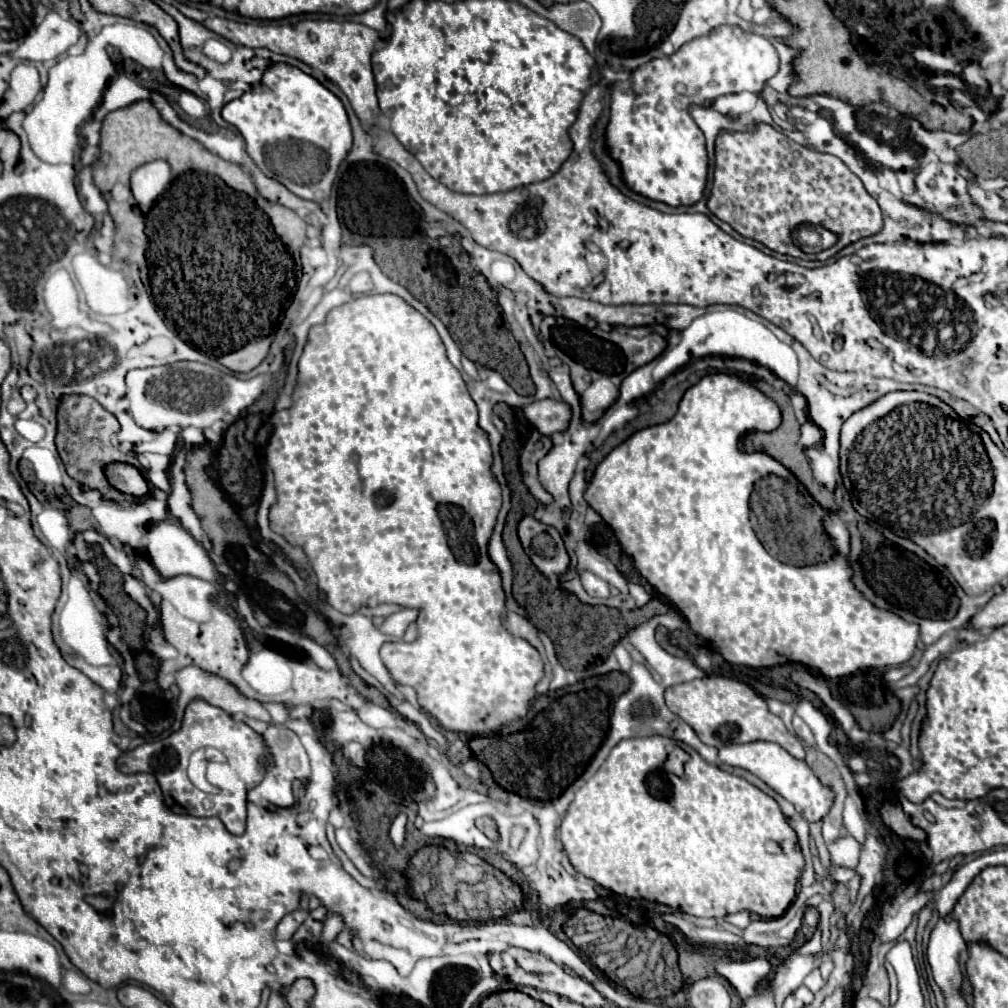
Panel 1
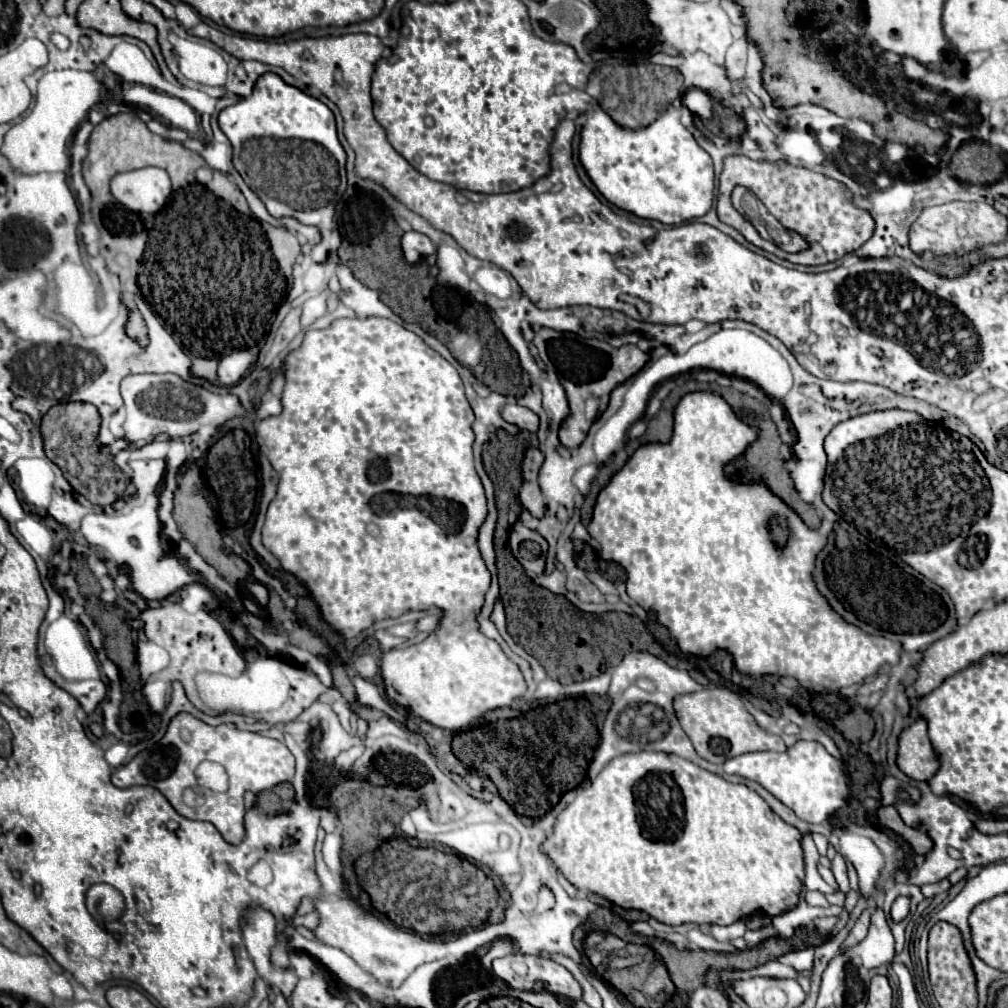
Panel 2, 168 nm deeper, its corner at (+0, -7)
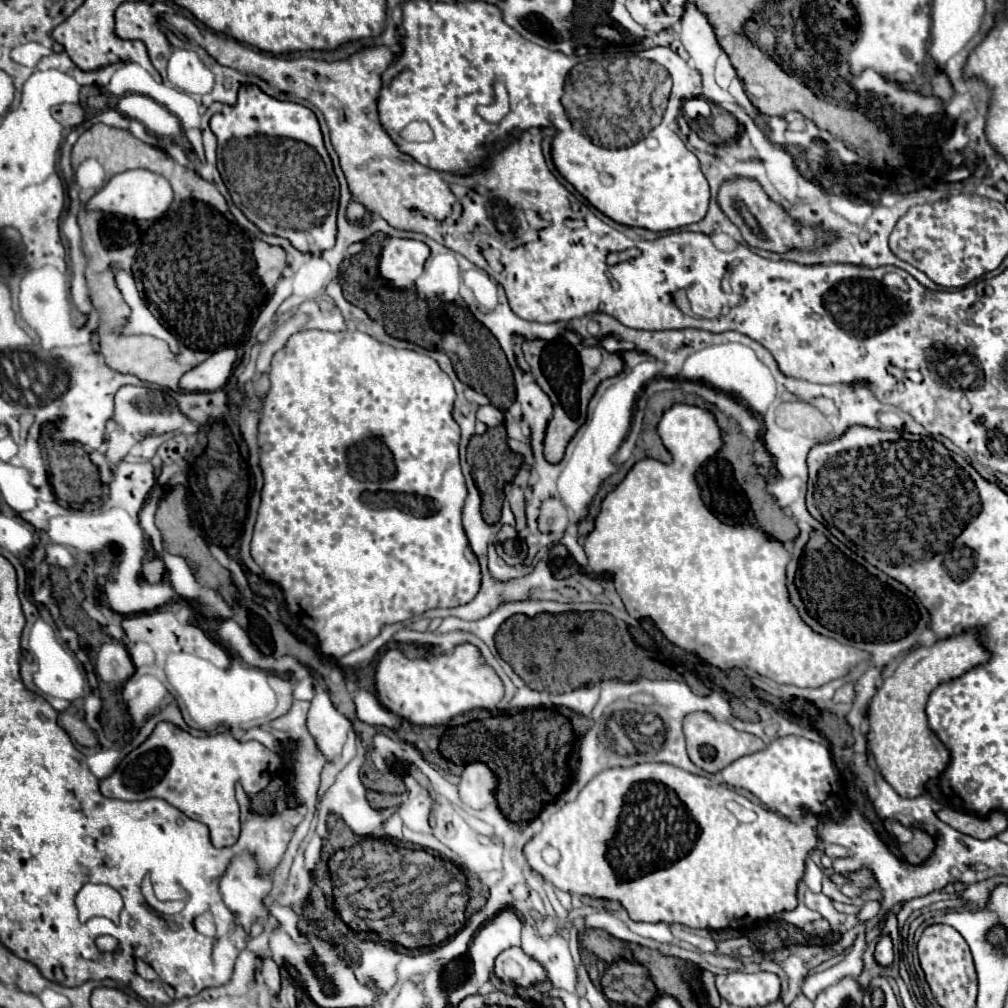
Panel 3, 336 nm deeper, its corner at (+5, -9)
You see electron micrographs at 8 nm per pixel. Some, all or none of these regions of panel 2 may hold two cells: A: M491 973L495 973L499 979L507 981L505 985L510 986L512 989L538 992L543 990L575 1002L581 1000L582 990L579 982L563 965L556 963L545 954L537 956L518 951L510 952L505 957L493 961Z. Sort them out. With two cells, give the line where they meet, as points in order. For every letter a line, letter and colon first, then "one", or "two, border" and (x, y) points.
A: one

